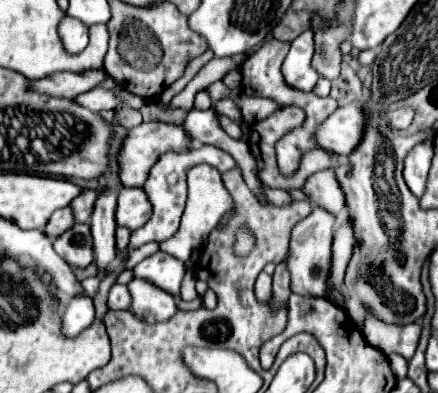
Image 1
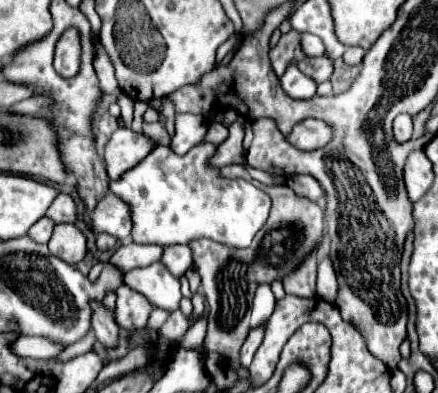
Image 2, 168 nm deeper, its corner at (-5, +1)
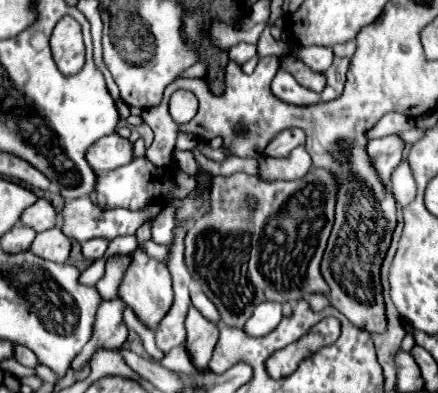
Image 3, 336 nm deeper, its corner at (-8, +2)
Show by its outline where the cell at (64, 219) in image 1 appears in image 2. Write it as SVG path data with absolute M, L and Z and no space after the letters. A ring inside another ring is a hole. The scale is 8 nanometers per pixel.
M39 218L39 220L29 228L29 236L31 236L35 242L47 244L49 238L51 238L53 226L55 226L55 224L53 224L49 218Z

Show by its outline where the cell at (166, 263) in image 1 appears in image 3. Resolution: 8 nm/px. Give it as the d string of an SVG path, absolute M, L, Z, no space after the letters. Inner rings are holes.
M136 249L134 251L134 261L126 271L118 293L126 301L126 305L134 309L134 313L140 317L140 321L144 321L148 327L154 329L160 323L160 319L164 317L164 313L168 313L168 309L172 307L172 301L174 301L172 275L170 275L166 265L148 257L142 249Z

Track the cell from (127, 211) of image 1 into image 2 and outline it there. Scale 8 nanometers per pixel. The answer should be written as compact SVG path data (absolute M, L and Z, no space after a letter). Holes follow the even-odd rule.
M113 194L101 198L95 210L91 210L91 232L93 234L105 232L109 236L115 236L121 244L127 244L127 240L131 238L129 206Z

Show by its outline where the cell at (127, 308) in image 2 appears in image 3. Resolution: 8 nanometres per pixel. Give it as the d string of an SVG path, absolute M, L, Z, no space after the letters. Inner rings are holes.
M116 297L112 301L104 301L100 305L92 341L88 341L88 345L82 349L82 353L72 363L74 369L80 369L92 357L92 353L98 345L102 345L106 349L118 349L124 345L124 341L128 337L128 327L124 323L124 309L126 309L126 303L120 297Z

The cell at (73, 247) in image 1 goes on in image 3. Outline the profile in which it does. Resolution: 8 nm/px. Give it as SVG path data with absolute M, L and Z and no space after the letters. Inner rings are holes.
M52 227L44 233L36 235L36 241L30 247L38 257L44 257L48 261L66 263L70 255L70 239L62 233L60 227Z

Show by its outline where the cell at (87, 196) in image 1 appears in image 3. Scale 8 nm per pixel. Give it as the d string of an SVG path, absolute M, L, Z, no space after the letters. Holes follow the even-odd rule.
M38 199L36 205L32 205L30 211L24 211L22 217L22 225L28 225L36 231L52 229L56 223L58 223L58 211L46 199Z

